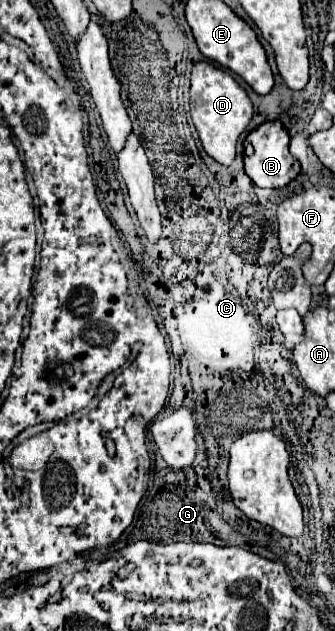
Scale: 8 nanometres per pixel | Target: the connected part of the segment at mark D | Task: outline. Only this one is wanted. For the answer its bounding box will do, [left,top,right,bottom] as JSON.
[190,60,252,166]

